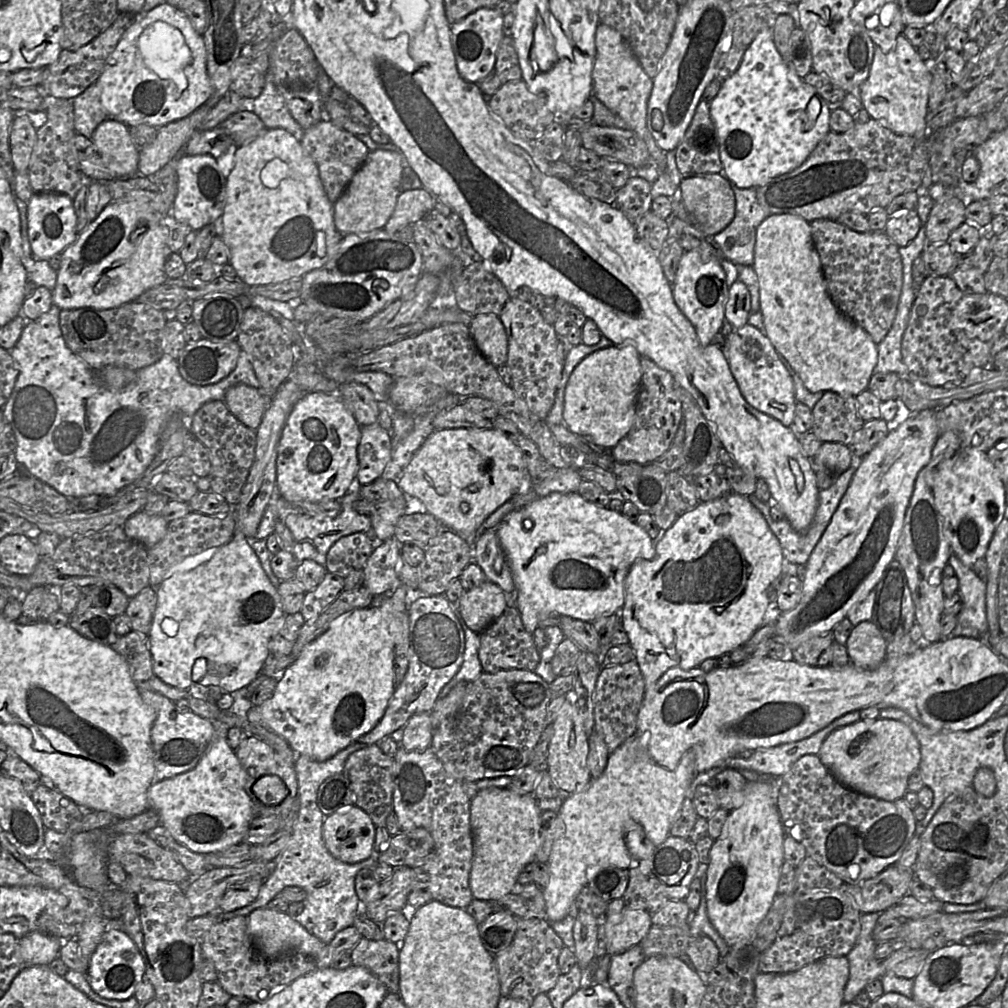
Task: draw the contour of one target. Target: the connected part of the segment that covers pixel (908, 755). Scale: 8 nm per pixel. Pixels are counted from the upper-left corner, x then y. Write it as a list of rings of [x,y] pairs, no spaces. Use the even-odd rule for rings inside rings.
[[[877,718],[837,728],[824,740],[818,756],[834,778],[855,792],[885,801],[904,798],[909,776],[918,769],[919,742],[904,723]]]

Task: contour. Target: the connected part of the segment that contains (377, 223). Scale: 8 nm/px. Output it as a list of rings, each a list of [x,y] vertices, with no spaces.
[[[370,151],[343,194],[334,204],[334,224],[343,235],[367,233],[383,229],[391,217],[401,192],[404,158],[399,151]]]

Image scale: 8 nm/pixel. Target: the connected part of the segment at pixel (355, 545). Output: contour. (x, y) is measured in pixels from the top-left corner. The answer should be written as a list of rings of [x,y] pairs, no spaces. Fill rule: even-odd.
[[[353,533],[338,539],[326,555],[327,572],[345,577],[354,570],[364,569],[374,548],[365,533]]]

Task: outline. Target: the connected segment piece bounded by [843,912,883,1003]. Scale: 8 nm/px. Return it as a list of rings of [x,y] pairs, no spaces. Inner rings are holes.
[[[872,912],[861,915],[861,928],[854,947],[846,955],[849,962],[849,978],[844,989],[843,1002],[853,1002],[859,992],[864,990],[865,986],[883,975],[882,961],[875,957],[877,942],[873,938],[873,929],[879,918],[880,913]]]

